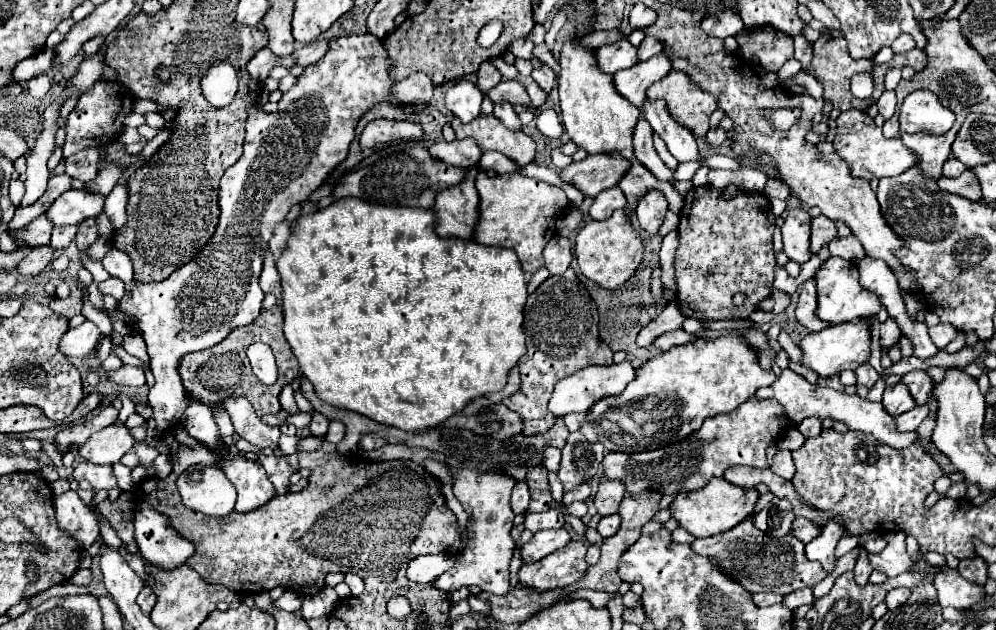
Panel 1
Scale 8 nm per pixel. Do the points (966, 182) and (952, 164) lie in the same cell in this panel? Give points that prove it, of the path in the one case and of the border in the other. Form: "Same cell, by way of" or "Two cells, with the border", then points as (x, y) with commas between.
Two cells, with the border (942, 176), (948, 178), (959, 177), (961, 173), (965, 172), (966, 168)

